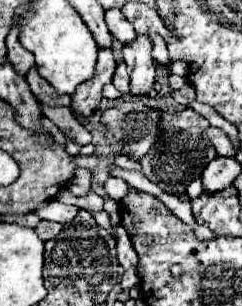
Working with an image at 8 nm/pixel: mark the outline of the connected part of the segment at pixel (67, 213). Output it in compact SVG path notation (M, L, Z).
M50 200L46 206L42 206L42 210L36 210L36 214L42 218L42 220L50 220L50 222L60 222L60 224L66 224L70 220L74 220L74 216L80 212L78 206L68 206L68 204L62 204L58 200Z

